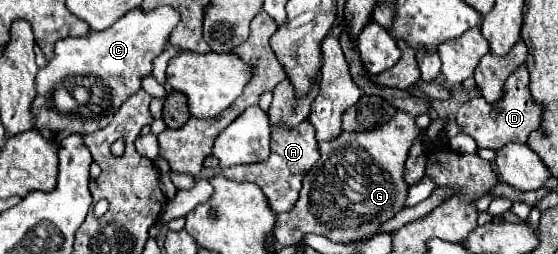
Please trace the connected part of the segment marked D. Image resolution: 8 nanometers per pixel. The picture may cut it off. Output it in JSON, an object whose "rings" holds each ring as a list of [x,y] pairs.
{"rings":[[[521,64],[521,68],[517,68],[517,72],[513,72],[507,78],[503,98],[493,106],[491,114],[489,114],[489,104],[485,102],[483,96],[473,96],[471,100],[467,100],[457,112],[457,124],[459,124],[461,132],[469,134],[477,142],[479,148],[497,150],[509,142],[527,142],[527,136],[541,122],[541,106],[537,106],[531,100],[527,84],[529,84],[529,72],[527,72],[525,64]]]}

